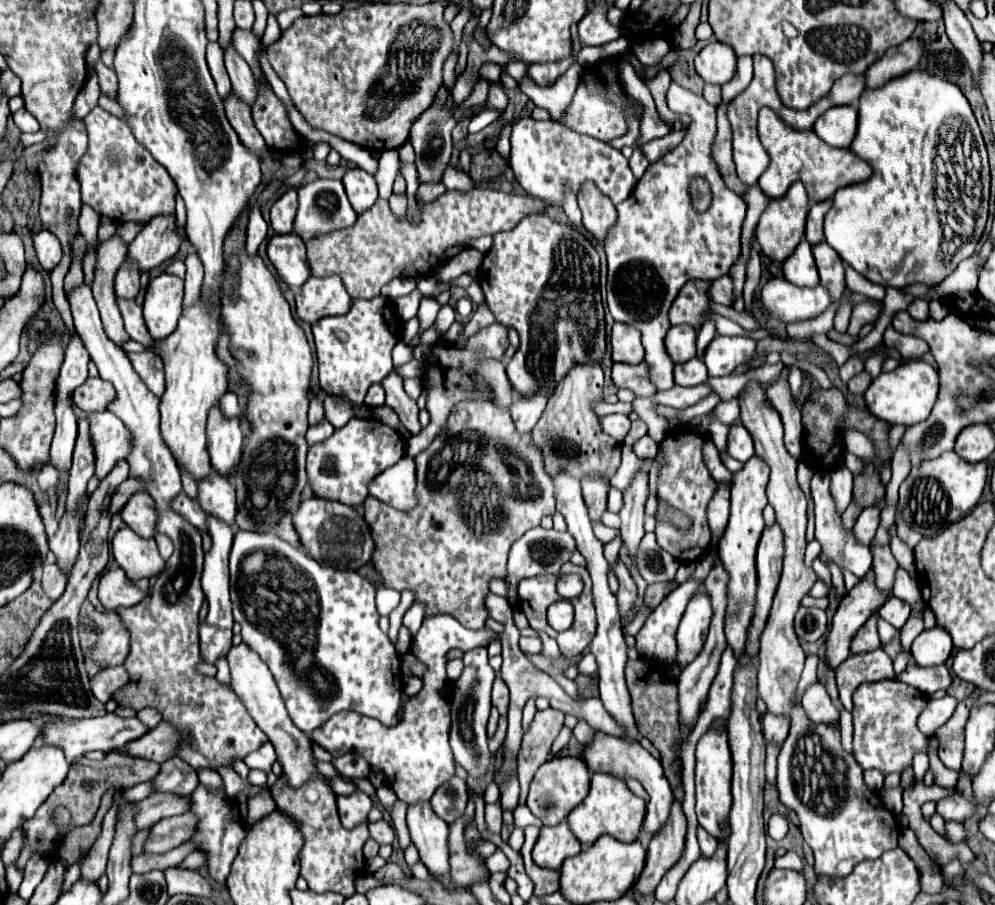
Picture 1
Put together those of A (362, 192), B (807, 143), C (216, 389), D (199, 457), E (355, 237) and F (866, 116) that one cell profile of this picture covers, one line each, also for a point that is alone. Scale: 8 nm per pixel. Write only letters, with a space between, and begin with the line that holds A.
A
B
C D
E
F

